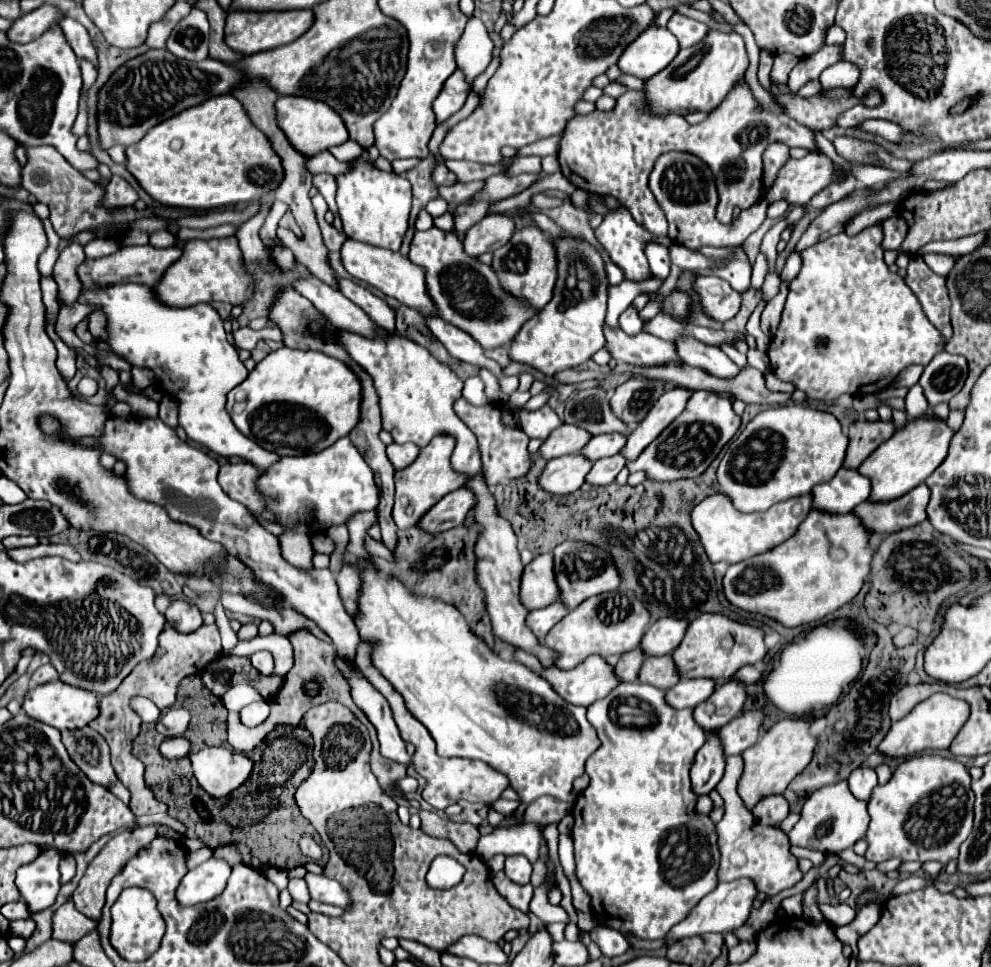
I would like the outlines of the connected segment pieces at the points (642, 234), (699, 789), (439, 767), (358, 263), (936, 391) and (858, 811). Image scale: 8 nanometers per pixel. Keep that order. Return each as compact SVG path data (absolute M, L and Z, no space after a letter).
M623 206L613 208L613 212L609 212L609 214L603 218L601 226L595 230L595 236L597 236L597 240L603 244L603 248L609 252L611 260L613 260L619 268L623 268L627 280L635 280L635 282L651 278L649 264L647 264L647 258L645 258L645 254L643 254L643 246L645 246L649 240L655 240L655 242L659 242L659 244L663 244L663 246L671 246L671 244L673 244L667 236L665 236L665 238L653 238L645 228L641 228L641 226L633 220L633 216L629 214L629 210L625 210Z
M709 732L707 742L697 752L693 768L691 768L693 792L697 792L697 796L709 794L721 780L723 770L725 770L725 756L723 756L721 744L719 744L715 732Z
M361 640L361 648L357 648L357 660L355 664L361 668L361 672L365 674L365 678L387 698L387 702L391 704L391 710L393 710L393 718L399 726L399 732L401 732L401 738L405 742L411 742L415 746L415 754L413 754L413 766L415 770L427 780L427 786L423 790L423 800L429 802L433 808L439 808L439 810L445 810L447 806L455 804L457 800L469 800L469 802L483 802L483 804L493 804L501 792L509 786L509 780L489 768L485 762L479 762L479 760L469 760L469 758L441 758L437 756L435 752L435 742L429 734L429 730L417 722L417 718L405 708L405 700L401 694L397 694L389 680L385 680L385 676L381 676L373 664L369 664L369 644L365 644L365 640Z
M347 238L341 248L341 258L343 258L345 270L353 278L379 288L385 296L391 296L391 298L399 300L401 304L421 312L421 316L437 316L437 308L433 308L433 298L429 296L429 290L425 288L425 270L421 266L413 264L401 252L377 248L377 246Z
M945 350L937 352L933 360L925 366L919 380L929 406L939 402L949 402L967 380L967 360L959 354L949 354Z
M847 780L823 786L815 790L803 804L801 818L793 826L793 830L787 834L793 846L805 846L821 852L841 852L845 848L851 848L857 840L861 840L869 826L869 812L867 802L857 800L847 786Z

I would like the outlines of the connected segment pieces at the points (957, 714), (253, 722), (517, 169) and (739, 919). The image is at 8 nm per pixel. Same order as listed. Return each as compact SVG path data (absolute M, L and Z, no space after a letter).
M933 694L921 704L917 704L903 720L893 722L887 736L879 744L879 750L889 756L909 756L909 754L923 752L927 748L929 750L949 748L949 744L963 728L967 718L969 718L969 704L965 704L965 700L953 698L949 694Z
M263 700L263 702L253 702L249 706L245 706L241 712L239 712L239 720L245 724L245 726L257 726L261 724L265 718L269 716L269 704Z
M523 156L523 158L517 158L509 168L509 176L515 176L515 174L521 174L521 172L529 172L529 170L541 170L541 158L539 156Z
M733 880L733 882L725 882L725 884L719 882L717 888L713 892L709 892L709 896L705 896L683 922L679 922L671 928L669 940L679 940L685 936L695 936L695 934L705 934L705 932L731 932L731 930L743 926L743 922L747 920L747 916L753 908L755 896L757 896L757 888L755 888L753 880Z

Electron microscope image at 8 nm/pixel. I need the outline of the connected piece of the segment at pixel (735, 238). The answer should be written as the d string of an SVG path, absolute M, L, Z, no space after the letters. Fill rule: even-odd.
M674 152L673 154L667 155L667 157L666 154L661 155L649 175L649 188L669 220L669 238L675 244L687 246L691 250L699 250L703 246L739 246L739 244L743 244L766 218L767 186L763 186L763 196L761 196L759 204L753 204L753 208L747 208L745 212L741 212L735 220L731 220L730 224L721 224L715 218L717 190L715 190L708 166L692 154L686 152L677 152L676 155ZM662 184L673 184L677 188L662 188Z

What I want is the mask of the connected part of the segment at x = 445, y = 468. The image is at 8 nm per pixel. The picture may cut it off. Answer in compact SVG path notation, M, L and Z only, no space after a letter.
M435 436L429 446L421 448L417 460L409 464L409 468L395 472L395 506L393 506L393 520L399 530L407 530L419 522L419 518L445 494L461 488L465 484L465 476L451 470L449 456L453 452L453 438L451 436Z

